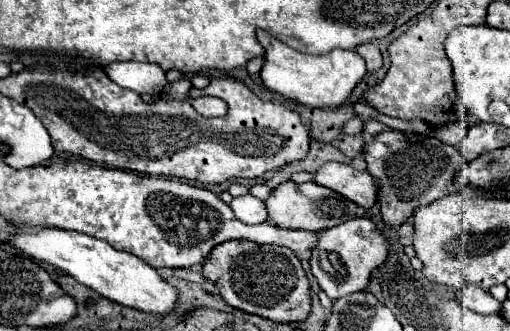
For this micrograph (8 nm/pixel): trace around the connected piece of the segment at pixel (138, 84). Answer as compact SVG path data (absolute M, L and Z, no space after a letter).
M116 61L104 67L106 75L120 87L132 89L138 95L158 95L166 85L164 71L154 63L140 61Z

